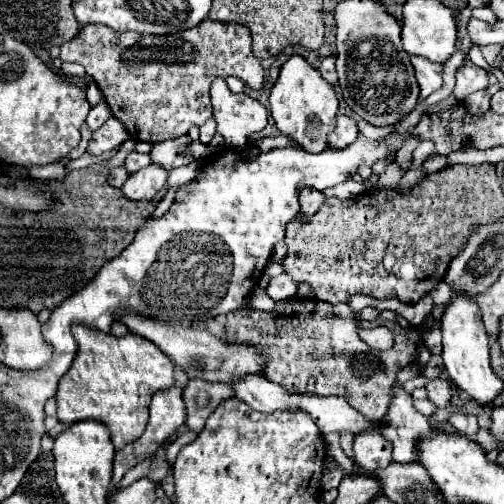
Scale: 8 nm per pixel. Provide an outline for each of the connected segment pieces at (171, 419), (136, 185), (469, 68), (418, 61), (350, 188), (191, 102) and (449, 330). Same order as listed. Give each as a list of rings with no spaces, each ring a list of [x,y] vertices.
[[[173,384],[171,388],[153,394],[153,400],[151,400],[151,408],[149,408],[149,410],[151,410],[151,418],[149,418],[149,424],[147,424],[143,436],[141,436],[139,440],[135,440],[131,446],[127,444],[127,448],[119,448],[119,450],[115,452],[115,460],[113,460],[113,484],[117,484],[127,470],[146,460],[146,458],[149,458],[149,456],[161,446],[161,442],[163,442],[169,434],[177,432],[177,430],[185,424],[183,388],[181,388],[179,384]]]
[[[149,164],[147,168],[141,168],[139,172],[131,174],[129,180],[121,186],[121,192],[129,200],[153,200],[155,194],[165,186],[169,172],[159,168],[157,164]]]
[[[469,58],[463,60],[461,68],[457,70],[457,84],[455,84],[455,90],[453,90],[453,96],[457,100],[463,100],[467,98],[469,94],[477,92],[477,90],[483,90],[489,86],[489,78],[487,78],[487,70],[475,66]]]
[[[411,56],[411,64],[415,68],[415,76],[417,76],[417,82],[419,82],[419,88],[421,88],[419,102],[423,102],[429,94],[433,94],[435,90],[441,88],[443,66],[429,62],[427,58],[419,58],[419,56]]]
[[[345,180],[333,188],[323,190],[325,196],[337,196],[337,198],[357,198],[361,194],[365,194],[365,184],[355,182],[355,180]]]
[[[203,20],[199,26],[163,36],[145,36],[137,32],[117,32],[103,24],[89,24],[75,40],[61,46],[61,60],[83,64],[85,72],[101,88],[113,116],[121,120],[133,140],[141,142],[163,142],[189,132],[191,126],[203,126],[211,118],[209,86],[215,78],[237,76],[251,90],[261,90],[265,82],[265,70],[251,52],[251,34],[241,24],[225,24]]]
[[[455,294],[441,318],[443,332],[443,362],[453,384],[463,390],[479,406],[493,406],[503,390],[503,382],[495,376],[489,364],[489,336],[481,322],[481,312],[475,298],[467,294]]]

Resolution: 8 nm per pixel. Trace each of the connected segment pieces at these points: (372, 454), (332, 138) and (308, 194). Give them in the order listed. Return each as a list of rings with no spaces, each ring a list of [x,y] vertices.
[[[363,432],[361,436],[355,436],[353,450],[355,450],[355,464],[367,472],[387,468],[389,462],[393,462],[391,458],[393,446],[379,432]]]
[[[339,116],[339,126],[329,134],[329,146],[331,148],[347,148],[357,138],[359,130],[353,118]]]
[[[303,188],[301,190],[301,196],[299,196],[299,204],[301,204],[299,218],[303,222],[307,222],[319,210],[319,206],[323,204],[323,200],[325,200],[325,196],[321,192],[317,192],[313,188]]]

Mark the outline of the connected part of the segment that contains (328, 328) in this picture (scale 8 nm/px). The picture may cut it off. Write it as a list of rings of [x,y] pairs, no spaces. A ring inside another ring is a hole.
[[[287,298],[279,300],[273,312],[257,312],[257,310],[237,310],[227,316],[227,340],[229,342],[253,342],[257,348],[261,348],[261,354],[267,358],[267,378],[287,390],[303,392],[307,386],[309,374],[315,374],[317,384],[315,390],[319,396],[343,396],[353,408],[357,408],[363,416],[369,416],[371,420],[379,420],[385,416],[389,408],[389,390],[395,382],[397,372],[417,362],[417,344],[421,342],[421,334],[413,330],[403,330],[397,322],[377,318],[373,322],[355,322],[353,310],[347,304],[327,304],[321,300],[303,300],[303,298]],[[375,326],[387,326],[393,332],[395,346],[387,352],[369,348],[357,334],[359,328],[375,328]]]

